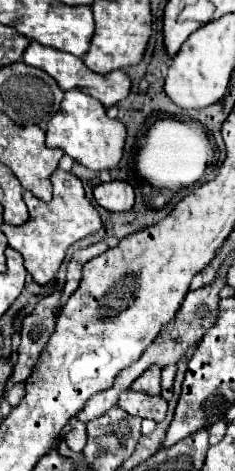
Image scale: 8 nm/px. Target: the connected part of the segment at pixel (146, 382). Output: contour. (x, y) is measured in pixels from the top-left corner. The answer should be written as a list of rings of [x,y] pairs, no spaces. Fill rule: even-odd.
[[[151,366],[151,370],[147,370],[147,374],[141,374],[133,384],[131,384],[131,390],[137,390],[137,392],[145,392],[149,396],[157,396],[161,392],[161,370],[155,370],[155,366]]]

